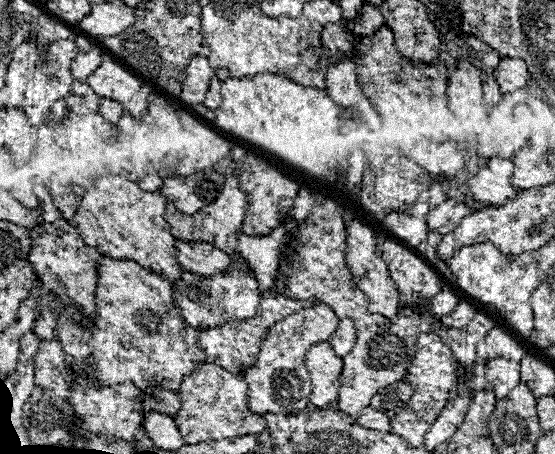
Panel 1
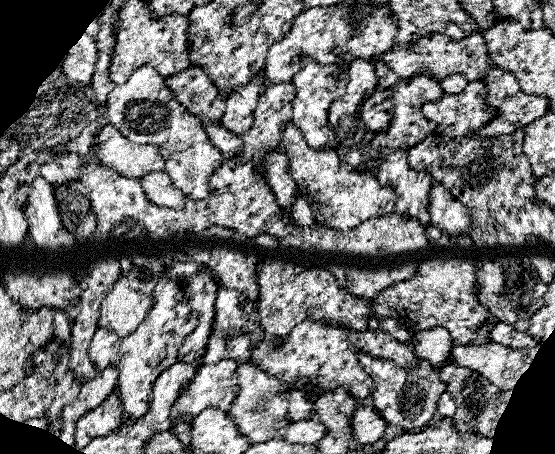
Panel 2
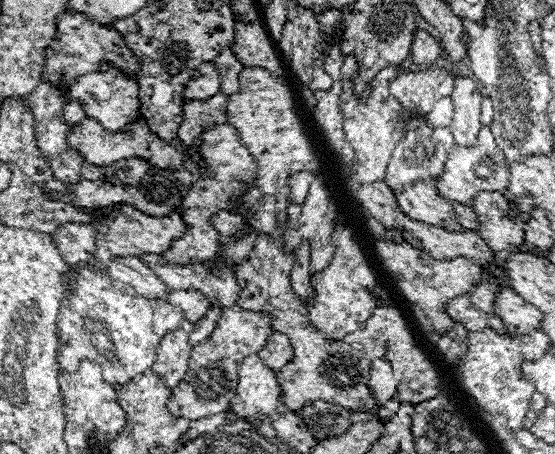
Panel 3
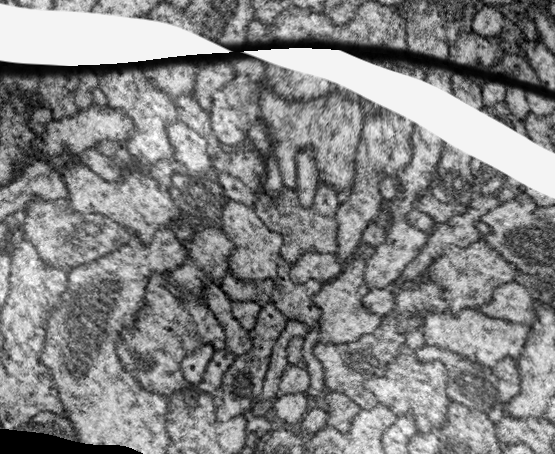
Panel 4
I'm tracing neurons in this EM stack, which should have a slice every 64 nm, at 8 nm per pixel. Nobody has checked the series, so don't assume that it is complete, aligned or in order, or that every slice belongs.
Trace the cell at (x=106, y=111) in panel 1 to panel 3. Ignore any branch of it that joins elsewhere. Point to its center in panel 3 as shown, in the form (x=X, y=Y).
(x=73, y=113)

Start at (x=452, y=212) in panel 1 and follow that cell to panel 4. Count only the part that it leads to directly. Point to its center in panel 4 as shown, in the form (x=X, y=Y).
(x=421, y=221)

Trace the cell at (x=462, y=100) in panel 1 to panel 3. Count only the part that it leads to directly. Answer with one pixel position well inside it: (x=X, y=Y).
(x=424, y=49)

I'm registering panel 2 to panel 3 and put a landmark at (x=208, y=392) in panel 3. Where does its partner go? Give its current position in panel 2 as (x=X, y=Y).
(x=136, y=111)

